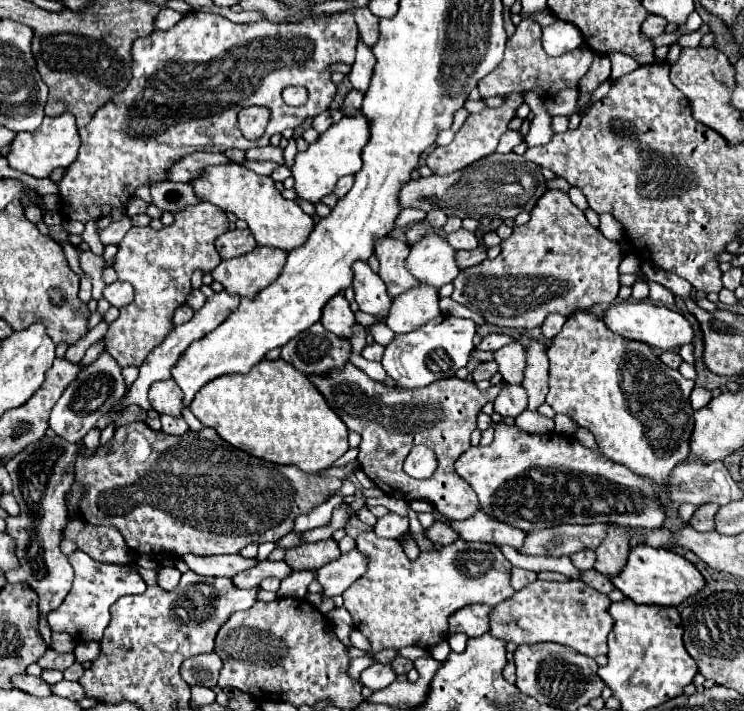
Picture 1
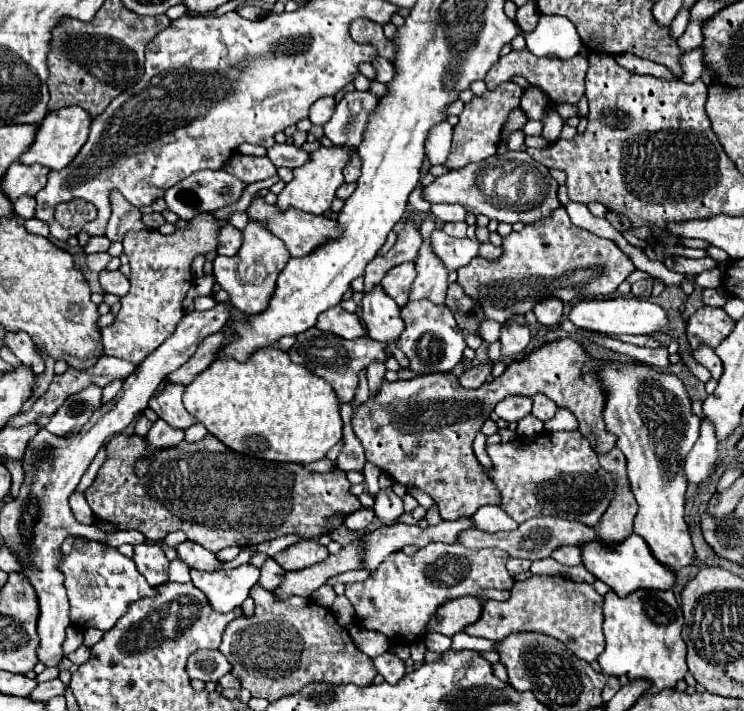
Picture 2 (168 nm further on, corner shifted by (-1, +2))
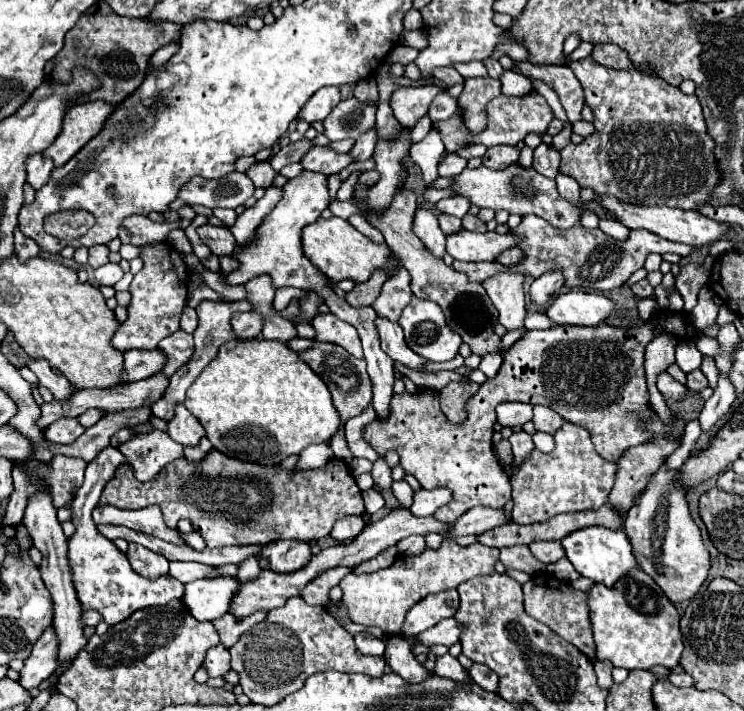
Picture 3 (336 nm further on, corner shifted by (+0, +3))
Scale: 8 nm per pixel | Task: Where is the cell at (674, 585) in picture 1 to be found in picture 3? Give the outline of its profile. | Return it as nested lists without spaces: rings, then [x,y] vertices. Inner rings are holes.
[[[598,526],[582,528],[562,538],[562,546],[566,550],[566,558],[574,564],[580,576],[586,576],[596,584],[606,584],[608,588],[612,588],[618,582],[618,578],[626,576],[632,570],[638,570],[638,560],[634,556],[630,538],[626,536],[624,530],[608,530]]]

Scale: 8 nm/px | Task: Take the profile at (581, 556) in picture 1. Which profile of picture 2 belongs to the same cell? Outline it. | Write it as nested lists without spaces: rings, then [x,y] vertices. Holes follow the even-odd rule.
[[[559,547],[551,553],[551,557],[561,565],[581,565],[579,547]]]

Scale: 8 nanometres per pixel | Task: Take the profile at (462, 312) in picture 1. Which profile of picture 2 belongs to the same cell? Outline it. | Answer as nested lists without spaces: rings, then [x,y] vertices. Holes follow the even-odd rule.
[[[488,319],[485,320],[483,327],[481,327],[481,335],[483,335],[483,339],[485,339],[487,343],[493,343],[493,341],[497,341],[497,339],[499,339],[500,329],[501,323]]]

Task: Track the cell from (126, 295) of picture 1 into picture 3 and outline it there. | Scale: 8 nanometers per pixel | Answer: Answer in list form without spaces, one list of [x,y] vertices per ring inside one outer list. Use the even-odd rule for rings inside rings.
[[[104,264],[100,268],[94,270],[94,276],[96,276],[96,282],[98,284],[104,284],[104,286],[114,286],[120,278],[122,278],[122,270],[118,264]]]

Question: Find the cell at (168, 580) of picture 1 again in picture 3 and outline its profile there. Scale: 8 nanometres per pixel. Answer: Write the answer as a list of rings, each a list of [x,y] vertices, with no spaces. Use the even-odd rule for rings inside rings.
[[[128,544],[128,552],[126,552],[132,570],[136,570],[138,574],[146,576],[146,578],[158,578],[162,574],[168,572],[168,560],[164,556],[158,556],[156,552],[150,552],[148,548],[142,548],[140,544]]]

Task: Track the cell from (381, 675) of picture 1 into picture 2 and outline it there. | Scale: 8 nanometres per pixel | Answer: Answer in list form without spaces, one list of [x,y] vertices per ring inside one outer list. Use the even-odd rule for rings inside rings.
[[[389,651],[375,657],[373,663],[375,663],[377,673],[381,673],[387,683],[399,683],[403,679],[403,675],[405,675],[405,663],[397,655],[393,655]]]

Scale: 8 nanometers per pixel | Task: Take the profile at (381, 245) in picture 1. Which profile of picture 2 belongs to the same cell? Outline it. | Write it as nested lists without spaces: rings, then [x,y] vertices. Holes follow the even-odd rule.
[[[403,263],[391,269],[391,273],[383,277],[381,287],[399,307],[403,307],[409,301],[409,289],[411,289],[413,279],[415,279],[415,265]]]

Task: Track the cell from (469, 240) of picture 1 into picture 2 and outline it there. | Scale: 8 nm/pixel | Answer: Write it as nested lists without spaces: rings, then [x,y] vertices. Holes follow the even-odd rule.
[[[463,221],[463,223],[445,223],[443,225],[443,231],[447,233],[447,235],[451,235],[451,237],[465,237],[467,233],[467,223]]]

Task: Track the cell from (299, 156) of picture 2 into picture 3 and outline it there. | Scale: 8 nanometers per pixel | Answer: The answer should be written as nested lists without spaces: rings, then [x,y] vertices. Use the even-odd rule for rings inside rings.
[[[314,146],[310,148],[300,164],[304,166],[304,170],[312,170],[312,172],[322,172],[322,174],[334,174],[344,170],[350,162],[354,162],[348,154],[338,154],[326,146]]]

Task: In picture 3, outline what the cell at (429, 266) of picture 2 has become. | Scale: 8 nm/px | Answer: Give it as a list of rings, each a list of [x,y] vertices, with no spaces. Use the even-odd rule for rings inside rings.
[[[418,208],[416,210],[416,216],[414,216],[414,234],[420,236],[422,244],[426,246],[426,250],[436,256],[436,258],[442,258],[444,252],[446,252],[446,236],[442,234],[440,226],[438,226],[438,216],[428,210],[428,208]]]

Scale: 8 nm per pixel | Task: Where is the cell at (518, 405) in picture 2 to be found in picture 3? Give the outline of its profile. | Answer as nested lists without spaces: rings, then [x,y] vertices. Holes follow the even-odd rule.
[[[504,402],[496,406],[496,414],[502,426],[514,428],[514,426],[522,426],[524,422],[532,420],[532,406],[522,404],[522,402]]]

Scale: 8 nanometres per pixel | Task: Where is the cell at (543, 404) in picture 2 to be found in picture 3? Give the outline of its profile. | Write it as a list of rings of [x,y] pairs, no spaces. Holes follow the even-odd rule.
[[[534,406],[534,418],[532,418],[532,422],[534,422],[536,430],[554,434],[564,424],[564,418],[560,414],[556,414],[548,406]]]

